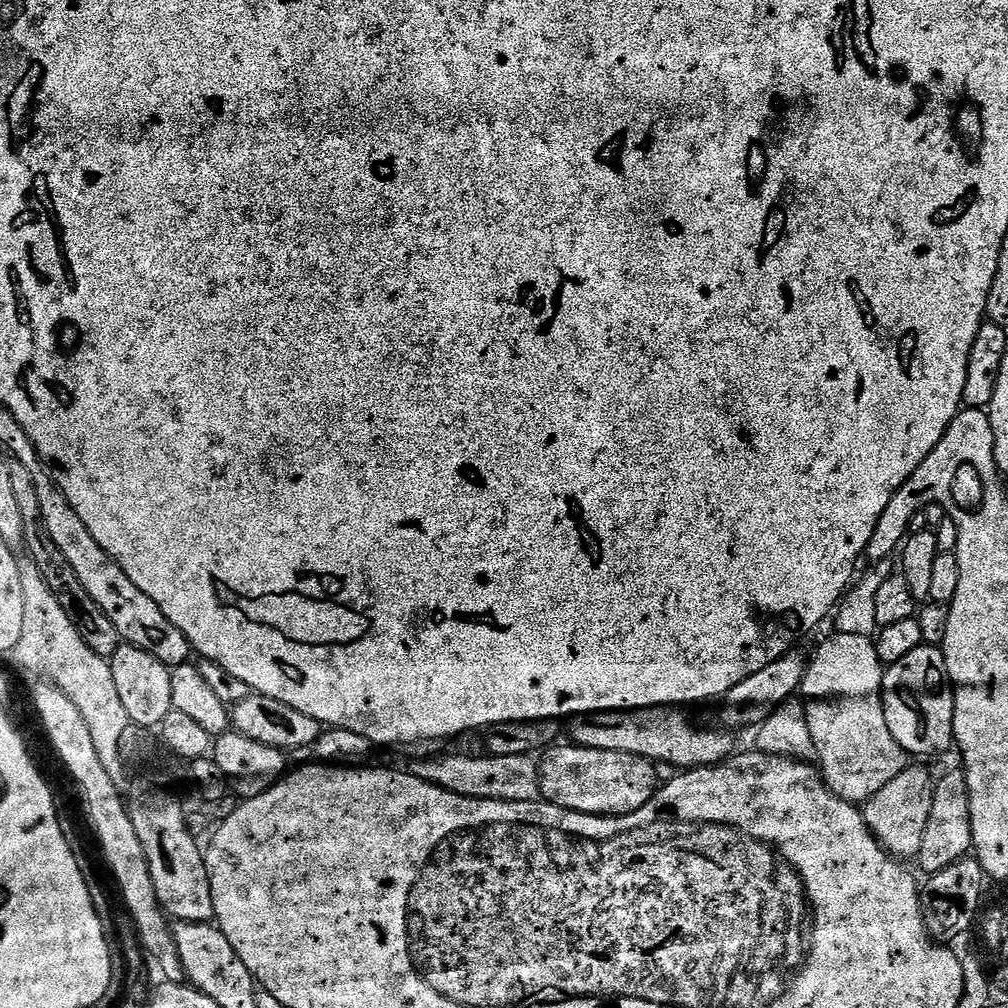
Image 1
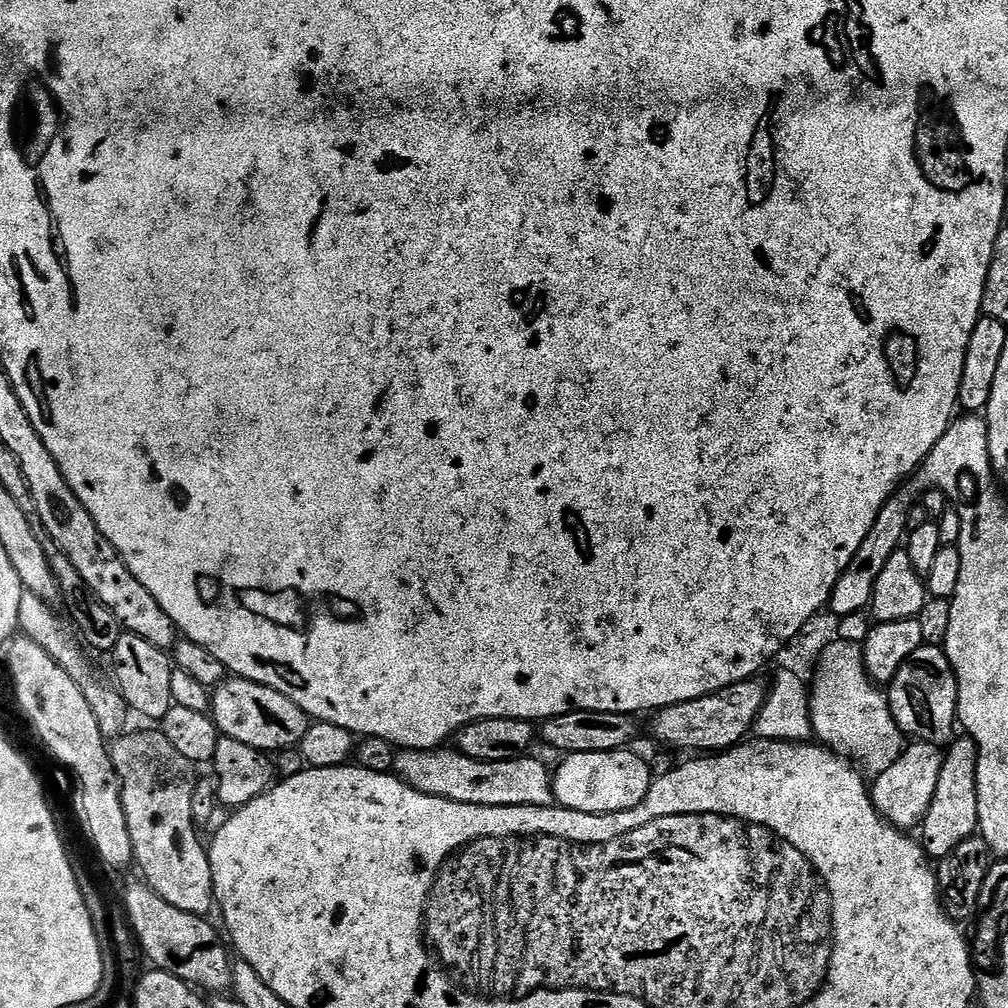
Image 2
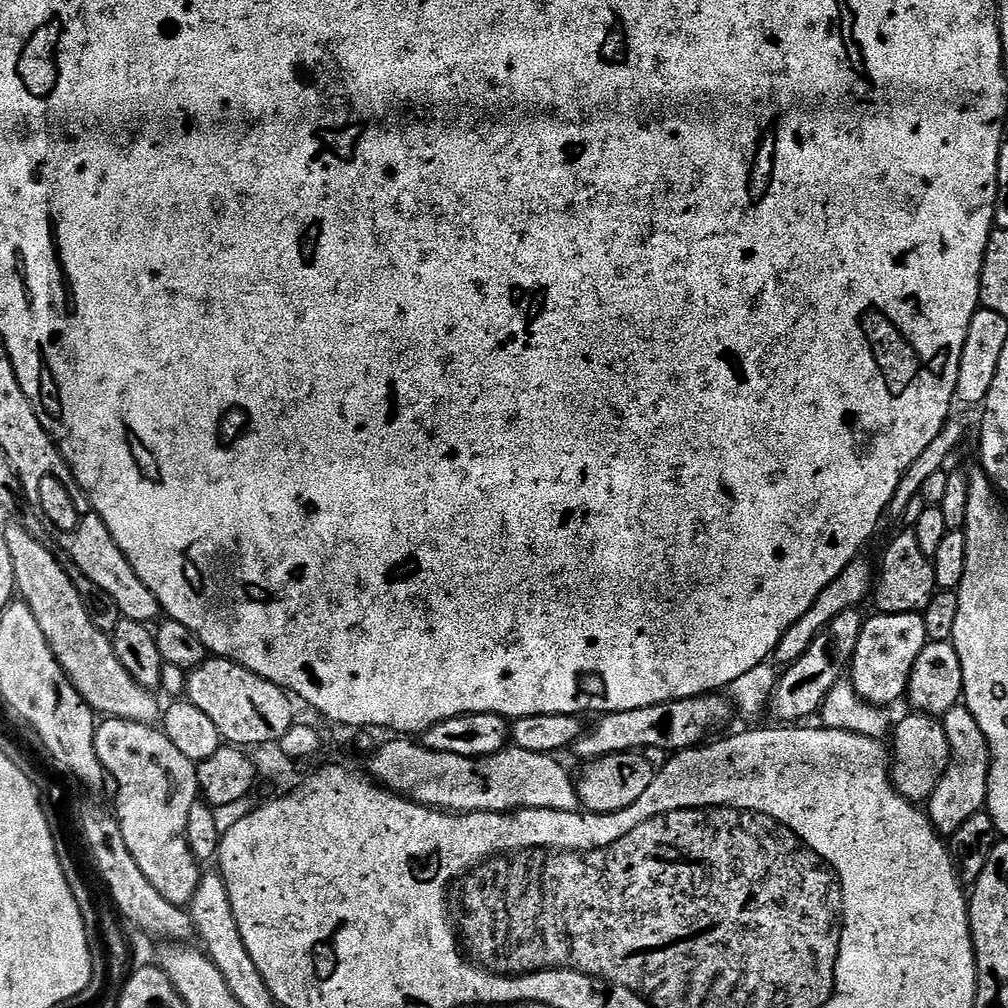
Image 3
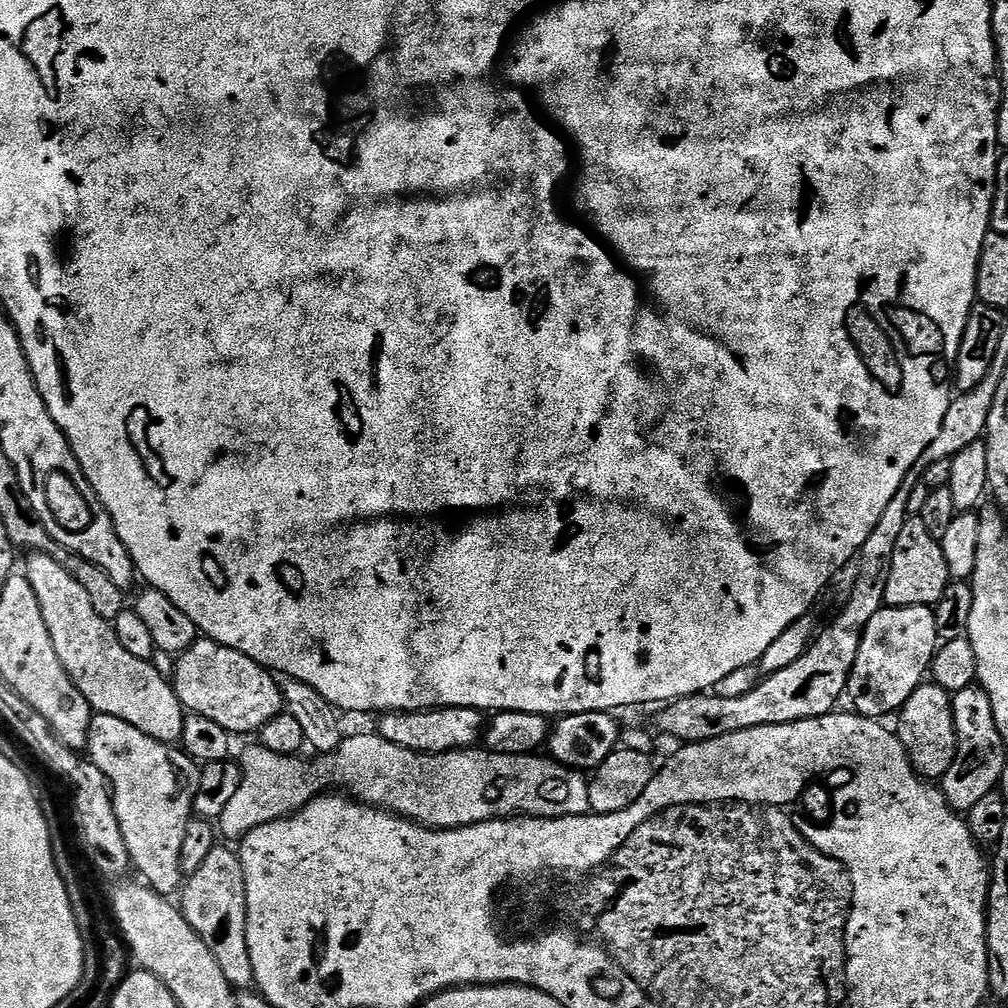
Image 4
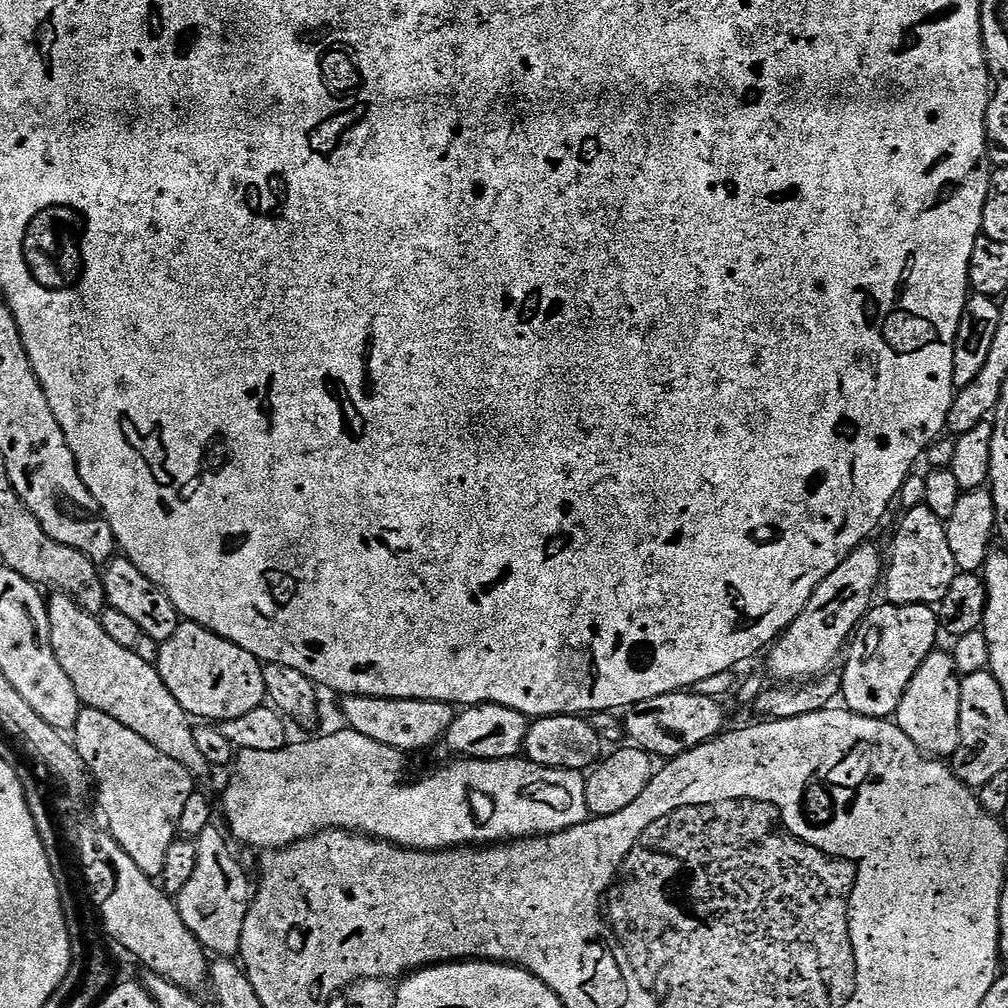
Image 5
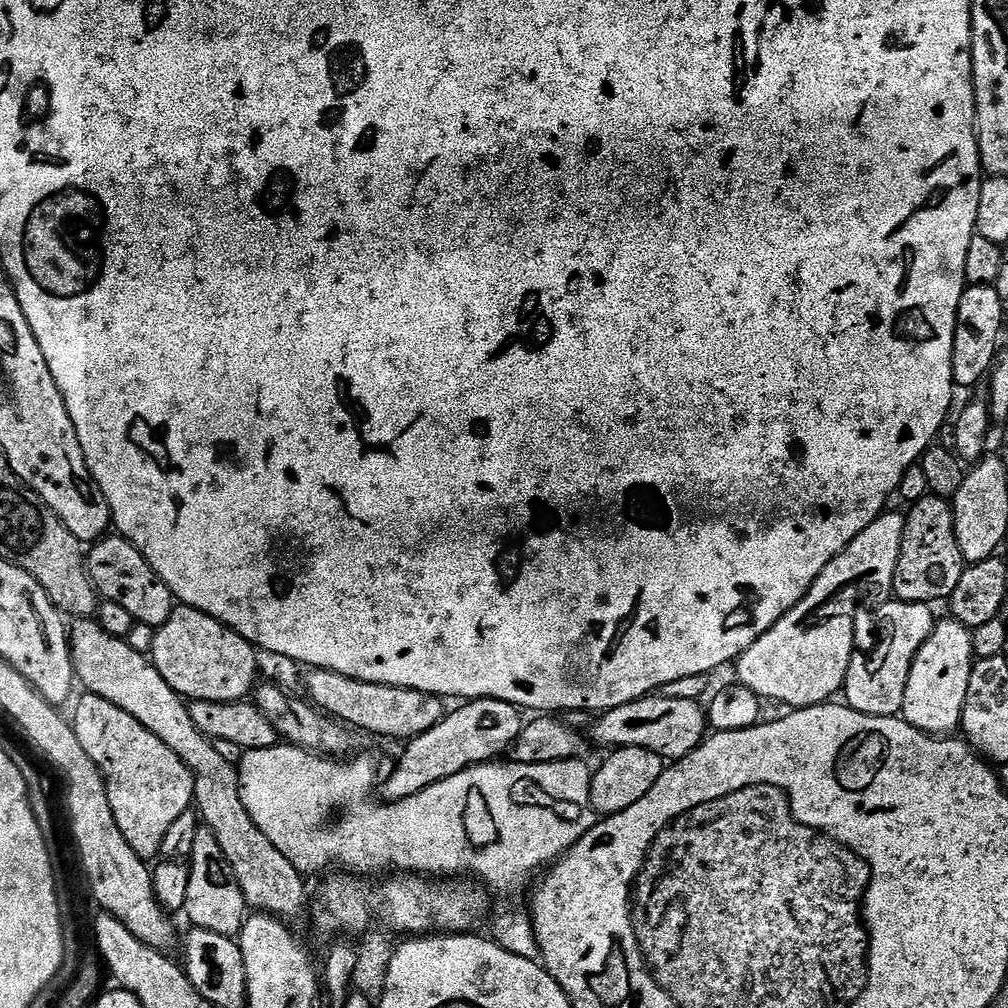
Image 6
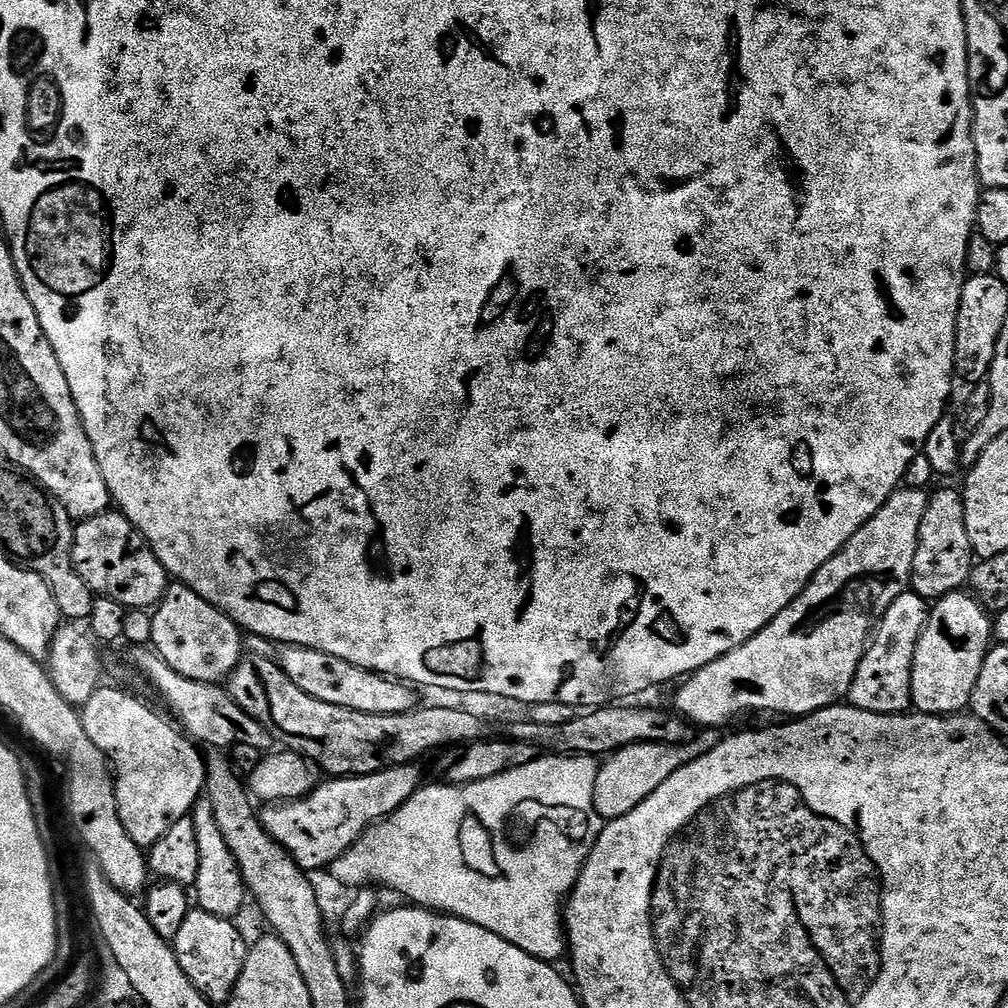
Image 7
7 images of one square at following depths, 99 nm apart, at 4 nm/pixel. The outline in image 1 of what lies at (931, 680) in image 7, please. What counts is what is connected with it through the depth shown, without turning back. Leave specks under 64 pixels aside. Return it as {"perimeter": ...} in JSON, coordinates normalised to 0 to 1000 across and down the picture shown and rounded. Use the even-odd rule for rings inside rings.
{"perimeter":[[[902,760],[856,799],[857,814],[861,822],[868,827],[869,834],[882,849],[912,850],[915,831],[919,831],[919,819],[923,815],[923,800],[927,800],[928,783],[927,770],[917,762]]]}

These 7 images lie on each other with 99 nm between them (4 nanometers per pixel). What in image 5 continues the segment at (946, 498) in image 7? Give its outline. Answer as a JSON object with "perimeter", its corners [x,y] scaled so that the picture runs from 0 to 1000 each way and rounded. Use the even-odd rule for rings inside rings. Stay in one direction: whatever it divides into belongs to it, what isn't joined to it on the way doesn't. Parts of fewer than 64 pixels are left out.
{"perimeter":[[[915,498],[910,499],[910,504],[905,504],[893,516],[893,521],[889,524],[889,533],[885,536],[885,556],[880,557],[879,566],[875,571],[875,591],[882,599],[919,599],[931,601],[935,593],[938,593],[942,580],[946,578],[946,573],[950,569],[946,549],[942,546],[942,534],[938,517],[927,510]]]}

